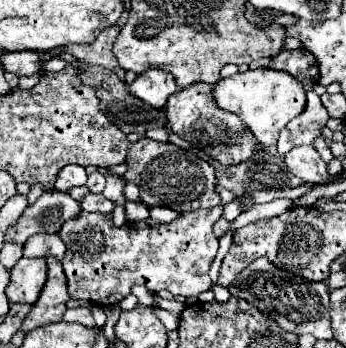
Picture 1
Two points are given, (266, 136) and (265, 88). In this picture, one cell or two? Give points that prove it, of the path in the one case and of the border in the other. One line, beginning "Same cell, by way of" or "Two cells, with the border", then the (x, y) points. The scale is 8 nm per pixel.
Same cell, by way of (263, 136)

